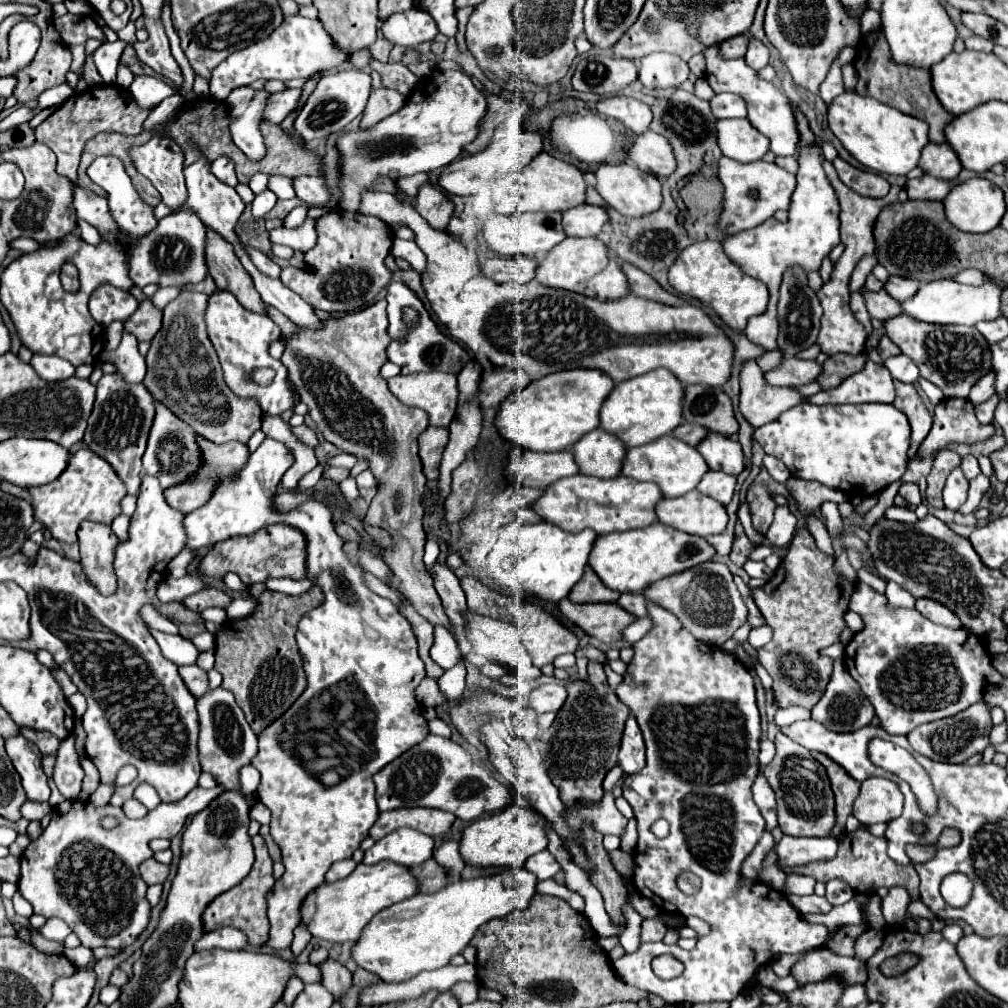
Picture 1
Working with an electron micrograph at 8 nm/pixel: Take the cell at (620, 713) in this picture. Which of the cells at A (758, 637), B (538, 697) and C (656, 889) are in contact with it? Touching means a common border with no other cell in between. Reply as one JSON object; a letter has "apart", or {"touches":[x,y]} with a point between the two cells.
{"A":"apart","B":{"touches":[565,699]},"C":{"touches":[622,701]}}

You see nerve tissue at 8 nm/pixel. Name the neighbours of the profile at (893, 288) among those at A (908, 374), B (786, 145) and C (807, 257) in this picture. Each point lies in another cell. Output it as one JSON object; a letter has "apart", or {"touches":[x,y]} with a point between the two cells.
{"A":"apart","B":"apart","C":"apart"}

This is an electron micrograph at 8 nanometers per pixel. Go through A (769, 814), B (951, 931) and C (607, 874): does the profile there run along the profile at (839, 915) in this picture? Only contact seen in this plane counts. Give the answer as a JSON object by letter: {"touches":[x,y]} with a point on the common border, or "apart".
{"A":"apart","B":"apart","C":"apart"}

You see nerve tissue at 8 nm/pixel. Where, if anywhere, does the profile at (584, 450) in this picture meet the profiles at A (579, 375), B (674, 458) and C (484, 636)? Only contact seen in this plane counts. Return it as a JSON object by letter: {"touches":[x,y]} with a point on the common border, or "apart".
{"A":{"touches":[584,435]},"B":{"touches":[623,461]},"C":"apart"}

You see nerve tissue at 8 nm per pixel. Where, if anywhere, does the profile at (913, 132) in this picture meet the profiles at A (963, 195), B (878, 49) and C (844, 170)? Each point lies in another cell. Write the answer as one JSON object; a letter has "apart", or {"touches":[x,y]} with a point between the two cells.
{"A":"apart","B":{"touches":[897,109]},"C":{"touches":[875,171]}}

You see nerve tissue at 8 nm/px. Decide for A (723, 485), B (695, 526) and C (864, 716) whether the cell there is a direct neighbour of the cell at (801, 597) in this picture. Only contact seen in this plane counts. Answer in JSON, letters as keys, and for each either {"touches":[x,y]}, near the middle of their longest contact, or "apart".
{"A":"apart","B":"apart","C":{"touches":[826,684]}}

